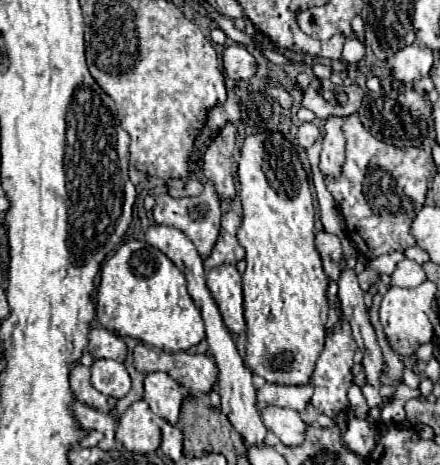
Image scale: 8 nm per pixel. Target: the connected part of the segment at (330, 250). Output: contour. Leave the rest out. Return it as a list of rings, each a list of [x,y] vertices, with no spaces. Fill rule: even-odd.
[[[317,231],[315,233],[315,247],[321,255],[323,269],[325,269],[327,277],[337,281],[339,279],[339,259],[343,257],[339,237],[331,235],[331,233],[325,233],[325,231]]]

